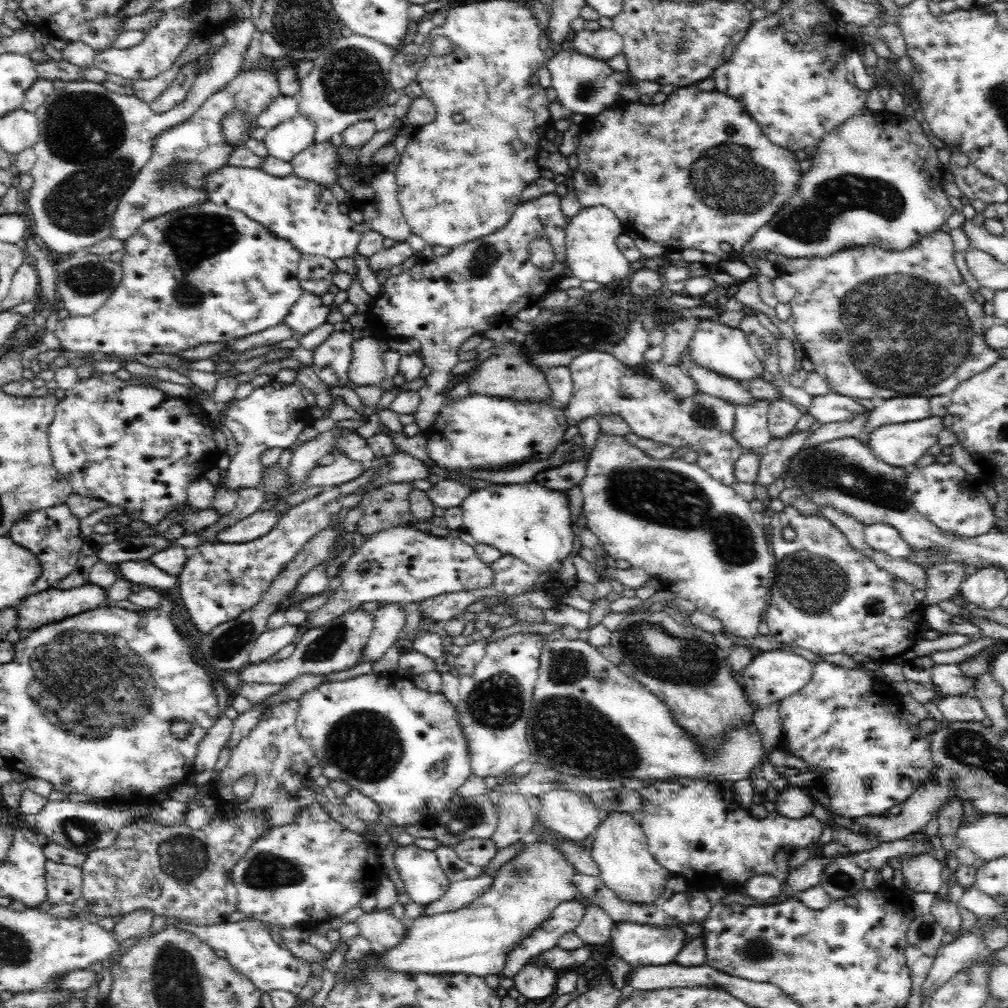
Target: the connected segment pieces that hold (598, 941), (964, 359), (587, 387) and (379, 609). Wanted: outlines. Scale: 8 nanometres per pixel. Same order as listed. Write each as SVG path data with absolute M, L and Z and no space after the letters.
M588 904L584 908L582 922L574 931L583 940L585 947L601 948L611 939L614 921L601 908Z
M934 231L923 236L916 244L904 250L884 250L884 256L880 258L880 266L872 270L872 245L855 246L834 252L832 256L800 257L788 258L776 253L767 253L764 256L776 267L778 277L788 282L790 286L796 288L797 296L790 302L790 318L787 323L796 333L796 341L802 345L805 357L812 362L814 371L818 372L822 378L826 379L834 392L850 397L869 398L879 402L897 398L899 396L929 396L950 395L950 393L962 382L968 380L976 373L984 372L992 364L996 364L1003 357L1000 351L988 347L985 344L985 329L983 323L983 306L974 299L971 288L968 287L959 269L954 263L953 242L951 236L943 231Z
M586 352L576 357L570 364L573 389L570 401L564 406L564 419L568 426L577 426L582 420L600 417L618 417L628 425L629 432L651 440L660 446L670 448L688 448L696 452L695 465L704 469L714 480L730 487L736 484L734 468L736 461L745 451L736 439L732 438L735 427L737 406L703 392L691 395L678 395L658 379L637 374L634 369L624 366L613 354L604 352Z
M377 602L372 613L372 630L364 648L362 662L377 661L388 648L399 644L405 624L404 606L396 602Z

